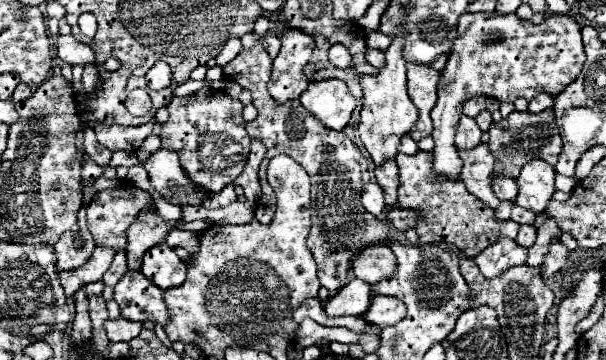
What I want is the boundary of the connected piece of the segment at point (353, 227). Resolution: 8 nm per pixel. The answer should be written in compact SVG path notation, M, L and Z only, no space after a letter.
M260 42L252 48L242 48L242 52L223 67L227 79L238 82L242 88L252 92L252 104L256 106L258 116L254 122L246 124L246 132L252 138L260 138L268 148L260 164L262 196L256 202L256 220L260 224L270 224L274 216L276 196L266 180L266 166L270 158L274 158L276 154L292 156L298 164L302 164L312 182L312 230L308 234L308 250L314 256L320 284L330 292L336 292L350 282L350 264L354 256L366 246L388 238L388 222L370 216L360 204L362 188L372 180L368 158L352 144L352 140L344 132L324 128L324 124L320 124L310 112L306 112L298 100L278 106L266 90L266 84L270 80L270 68L272 58Z

